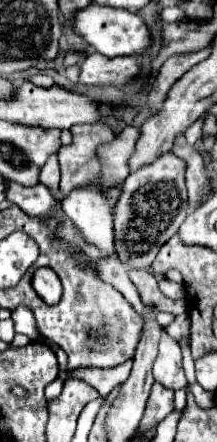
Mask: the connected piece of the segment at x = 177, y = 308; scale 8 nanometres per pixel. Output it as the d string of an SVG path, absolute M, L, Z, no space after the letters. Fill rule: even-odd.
M129 270L129 278L137 286L139 296L145 304L151 304L151 306L159 308L161 312L169 312L173 316L179 316L179 314L187 312L185 300L169 300L159 292L157 280L151 272L147 272L147 270Z

